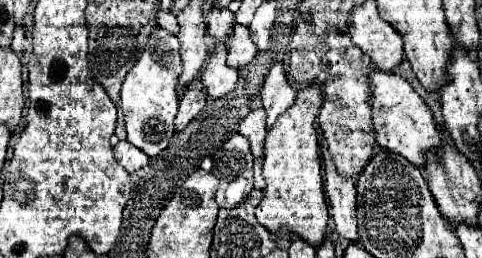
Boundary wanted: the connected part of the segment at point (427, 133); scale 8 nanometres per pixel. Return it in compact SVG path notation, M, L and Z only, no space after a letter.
M373 69L369 75L369 103L373 111L373 127L375 127L375 141L381 147L387 147L389 151L395 151L403 155L407 161L411 161L417 167L423 167L423 153L435 151L435 147L441 145L441 137L437 131L437 125L433 121L431 109L425 105L425 101L415 93L415 89L407 83L405 77L395 73L383 73L379 69Z

